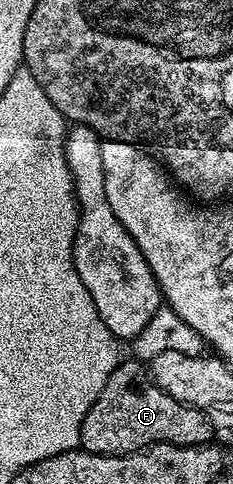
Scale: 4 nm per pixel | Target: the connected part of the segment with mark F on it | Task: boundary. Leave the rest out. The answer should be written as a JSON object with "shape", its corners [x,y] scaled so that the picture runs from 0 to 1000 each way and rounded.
{"shape":[[[532,744],[489,762],[481,777],[464,777],[464,793],[446,793],[446,810],[412,818],[412,835],[378,843],[378,860],[361,860],[343,884],[343,921],[386,938],[588,938],[682,913],[742,921],[880,921],[923,897],[918,878],[888,868],[876,851],[807,835],[773,835],[773,826],[738,826],[721,810],[661,795],[631,758],[605,746]]]}

